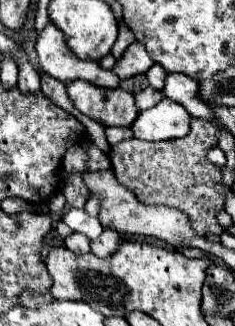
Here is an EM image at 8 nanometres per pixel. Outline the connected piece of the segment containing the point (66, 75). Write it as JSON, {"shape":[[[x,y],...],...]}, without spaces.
{"shape":[[[51,21],[45,25],[45,29],[39,33],[35,51],[39,55],[39,63],[43,71],[59,81],[73,81],[73,79],[85,79],[99,87],[119,87],[119,77],[113,71],[103,69],[97,61],[79,59],[71,49],[65,45],[65,35],[59,33],[57,25],[51,25]]]}

